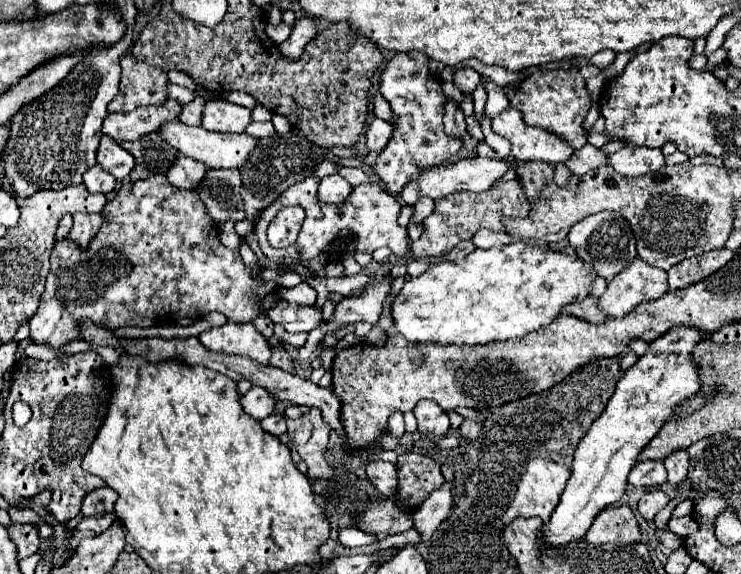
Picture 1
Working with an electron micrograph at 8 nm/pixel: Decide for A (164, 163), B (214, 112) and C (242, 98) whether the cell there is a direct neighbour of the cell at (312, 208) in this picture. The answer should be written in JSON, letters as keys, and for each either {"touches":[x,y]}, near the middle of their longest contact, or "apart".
{"A":"apart","B":"apart","C":"apart"}

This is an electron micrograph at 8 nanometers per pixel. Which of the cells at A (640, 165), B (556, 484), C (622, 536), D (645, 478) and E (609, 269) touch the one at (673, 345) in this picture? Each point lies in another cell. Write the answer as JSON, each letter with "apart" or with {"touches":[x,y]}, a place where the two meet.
{"A":"apart","B":{"touches":[559,498]},"C":{"touches":[595,518]},"D":{"touches":[629,472]},"E":"apart"}

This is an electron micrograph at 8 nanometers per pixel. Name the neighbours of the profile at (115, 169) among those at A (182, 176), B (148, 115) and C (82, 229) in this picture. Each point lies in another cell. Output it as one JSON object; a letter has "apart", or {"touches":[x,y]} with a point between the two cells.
{"A":"apart","B":{"touches":[111,139]},"C":"apart"}

